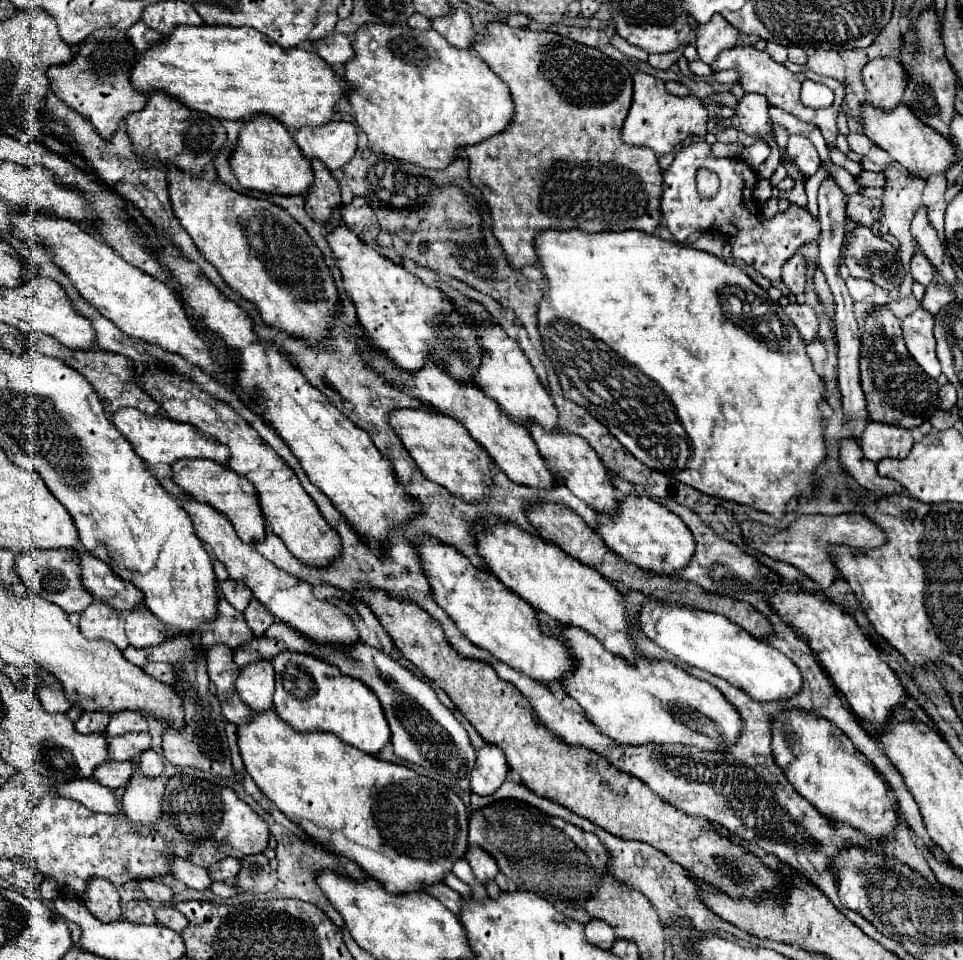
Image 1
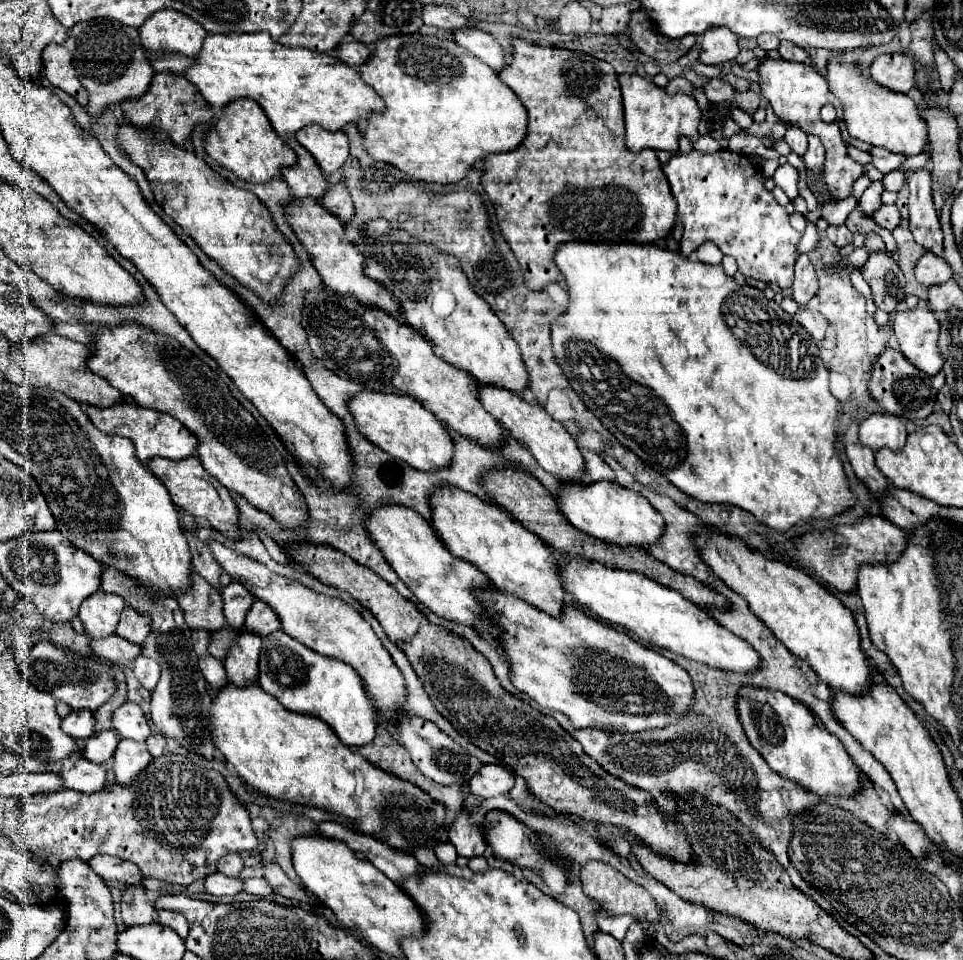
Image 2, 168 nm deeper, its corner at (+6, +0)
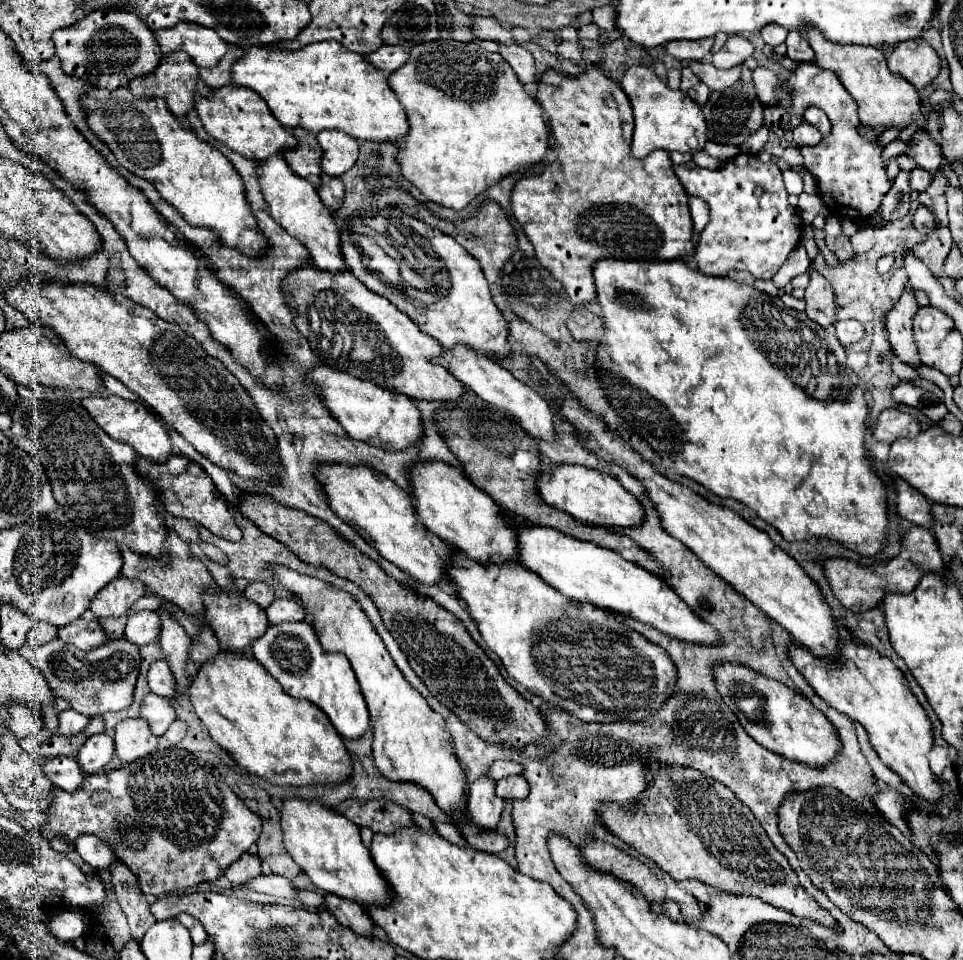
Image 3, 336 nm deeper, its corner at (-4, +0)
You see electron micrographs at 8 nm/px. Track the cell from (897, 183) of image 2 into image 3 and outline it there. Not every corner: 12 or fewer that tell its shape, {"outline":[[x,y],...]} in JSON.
{"outline":[[923,168],[911,172],[911,188],[925,192],[932,175]]}

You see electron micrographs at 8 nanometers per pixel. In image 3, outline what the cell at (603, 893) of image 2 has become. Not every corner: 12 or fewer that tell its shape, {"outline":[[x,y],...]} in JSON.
{"outline":[[603,840],[583,854],[595,870],[637,886],[649,902],[665,882],[645,862]]}

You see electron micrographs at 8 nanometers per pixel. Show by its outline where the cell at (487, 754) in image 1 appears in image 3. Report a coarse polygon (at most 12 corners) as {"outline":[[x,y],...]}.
{"outline":[[525,776],[497,780],[497,794],[505,800],[529,796]]}

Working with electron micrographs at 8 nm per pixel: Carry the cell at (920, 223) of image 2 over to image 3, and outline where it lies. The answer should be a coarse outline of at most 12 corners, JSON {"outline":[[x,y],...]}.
{"outline":[[925,128],[917,130],[907,158],[937,172],[939,144]]}

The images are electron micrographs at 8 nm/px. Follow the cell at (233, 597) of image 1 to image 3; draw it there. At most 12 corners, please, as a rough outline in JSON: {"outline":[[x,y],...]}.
{"outline":[[251,582],[243,596],[269,608],[275,600],[273,586]]}

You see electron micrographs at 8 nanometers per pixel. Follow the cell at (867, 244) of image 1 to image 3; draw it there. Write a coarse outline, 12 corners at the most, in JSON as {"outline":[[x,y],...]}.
{"outline":[[913,290],[887,314],[891,350],[913,368],[921,364],[911,320]]}

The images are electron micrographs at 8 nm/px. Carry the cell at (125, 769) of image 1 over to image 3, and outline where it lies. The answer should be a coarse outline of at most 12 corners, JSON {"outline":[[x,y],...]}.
{"outline":[[39,756],[43,774],[61,790],[75,792],[87,774],[75,758]]}

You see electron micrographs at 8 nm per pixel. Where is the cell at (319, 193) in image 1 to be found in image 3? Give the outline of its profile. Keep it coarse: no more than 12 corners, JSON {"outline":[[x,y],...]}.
{"outline":[[293,128],[297,148],[283,158],[319,188],[321,148],[315,134]]}

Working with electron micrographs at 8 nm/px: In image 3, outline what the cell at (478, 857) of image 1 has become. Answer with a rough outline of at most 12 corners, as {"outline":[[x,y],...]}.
{"outline":[[485,774],[469,786],[469,816],[495,830],[503,800]]}

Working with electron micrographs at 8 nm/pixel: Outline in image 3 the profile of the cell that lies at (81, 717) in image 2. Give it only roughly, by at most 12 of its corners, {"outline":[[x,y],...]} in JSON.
{"outline":[[75,710],[59,712],[57,734],[79,734],[89,718]]}

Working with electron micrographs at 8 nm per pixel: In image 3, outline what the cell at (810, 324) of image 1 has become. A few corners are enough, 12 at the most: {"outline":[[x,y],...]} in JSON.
{"outline":[[837,320],[833,332],[849,346],[865,338],[857,320]]}

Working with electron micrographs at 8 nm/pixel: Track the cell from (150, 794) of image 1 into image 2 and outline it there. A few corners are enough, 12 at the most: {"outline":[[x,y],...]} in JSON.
{"outline":[[123,738],[113,758],[117,784],[131,786],[153,758]]}

